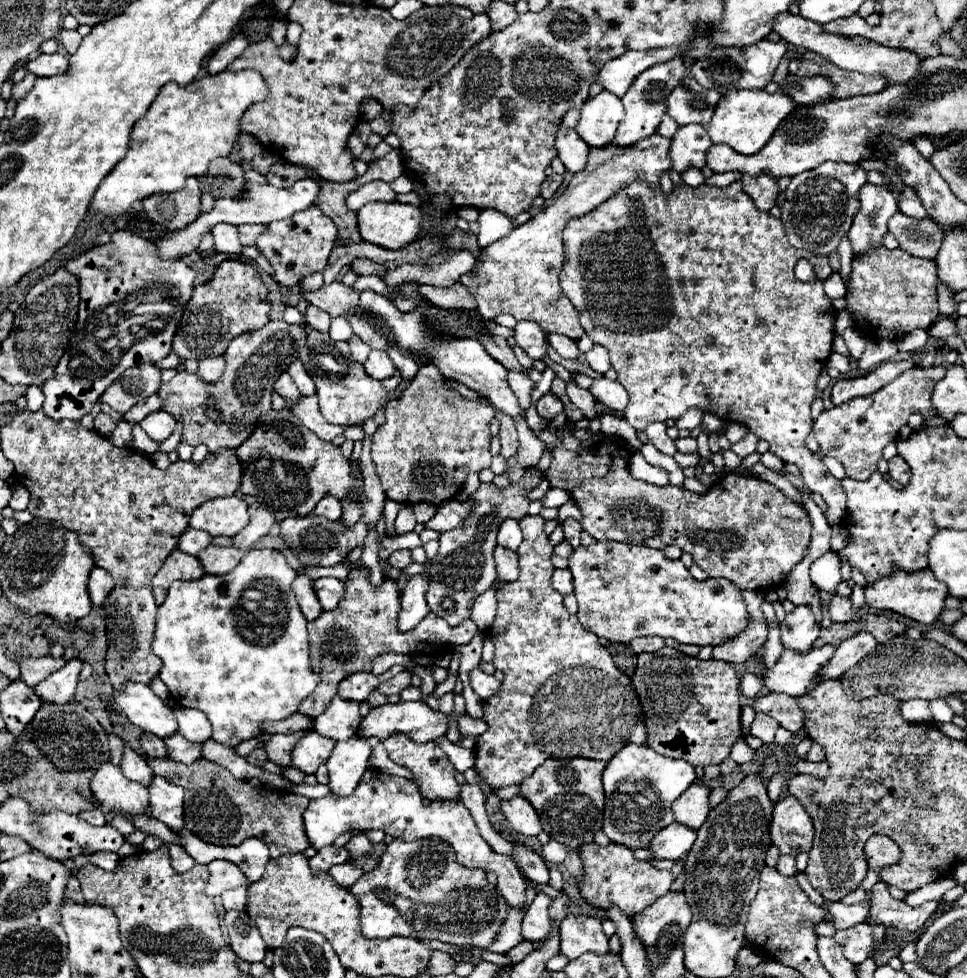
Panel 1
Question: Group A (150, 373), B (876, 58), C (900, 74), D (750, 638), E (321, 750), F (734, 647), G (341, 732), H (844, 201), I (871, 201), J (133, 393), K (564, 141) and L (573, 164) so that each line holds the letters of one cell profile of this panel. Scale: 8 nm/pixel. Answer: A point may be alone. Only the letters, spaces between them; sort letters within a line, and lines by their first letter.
A J
B C
D F
E
G
H
I
K L

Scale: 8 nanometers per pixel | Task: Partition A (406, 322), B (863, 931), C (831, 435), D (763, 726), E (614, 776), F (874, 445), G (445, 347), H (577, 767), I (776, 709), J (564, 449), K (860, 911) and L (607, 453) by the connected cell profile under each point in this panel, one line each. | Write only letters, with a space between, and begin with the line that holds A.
A G
B
C F
D
E
H
I
J L
K

